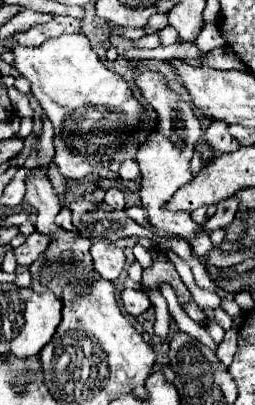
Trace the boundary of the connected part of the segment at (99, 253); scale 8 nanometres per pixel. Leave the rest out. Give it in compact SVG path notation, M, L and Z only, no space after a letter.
M95 242L91 246L91 256L93 256L93 264L95 270L99 272L101 278L105 280L117 280L119 274L125 268L125 254L121 248L117 248L111 242Z

